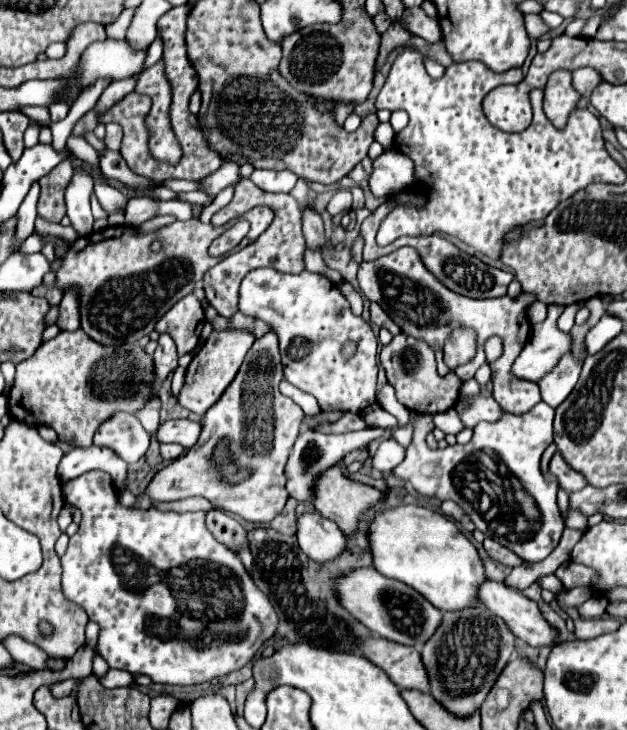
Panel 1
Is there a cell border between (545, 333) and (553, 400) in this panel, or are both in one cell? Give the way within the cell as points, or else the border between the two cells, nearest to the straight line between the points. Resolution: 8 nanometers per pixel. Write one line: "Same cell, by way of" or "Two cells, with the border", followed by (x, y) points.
Two cells, with the border (537, 381), (543, 379), (548, 372), (551, 372), (552, 368), (559, 364), (560, 358), (571, 351)

